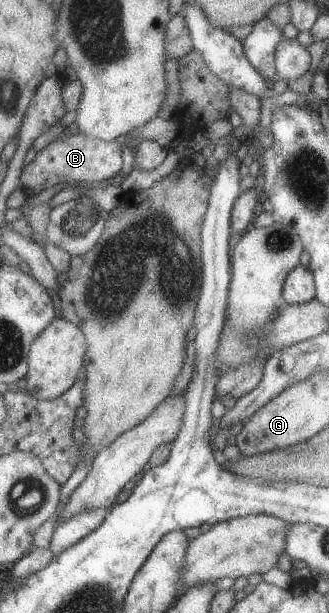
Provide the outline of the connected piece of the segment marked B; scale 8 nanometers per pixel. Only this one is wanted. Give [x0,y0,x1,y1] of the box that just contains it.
[19,134,121,193]

